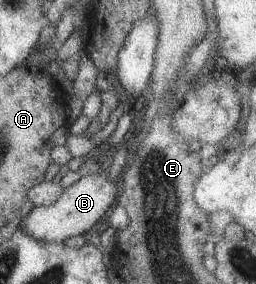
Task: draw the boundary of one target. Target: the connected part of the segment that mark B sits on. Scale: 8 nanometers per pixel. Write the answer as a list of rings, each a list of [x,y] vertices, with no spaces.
[[[104,169],[101,174],[80,177],[76,183],[63,188],[62,194],[55,203],[46,207],[32,207],[23,216],[18,228],[37,241],[55,243],[62,243],[67,237],[89,231],[99,219],[101,220],[107,215],[119,193],[119,182],[108,181],[106,175],[107,170]]]

